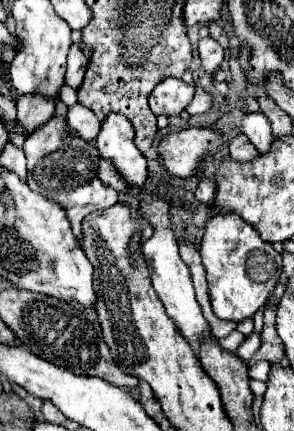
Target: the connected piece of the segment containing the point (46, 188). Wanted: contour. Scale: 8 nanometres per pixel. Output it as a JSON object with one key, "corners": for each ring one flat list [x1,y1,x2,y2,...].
{"corners":[[54,116,50,122,38,128,36,134,26,138,24,154,28,160,28,186,34,192,44,194,46,198,52,198,56,204,60,204,68,214,74,234,82,234,82,218,96,210,114,206,118,194,116,190,110,190,110,186,104,186,96,174,96,162,100,162,98,150,82,138,72,138,72,134,64,130,64,120,64,116]]}

